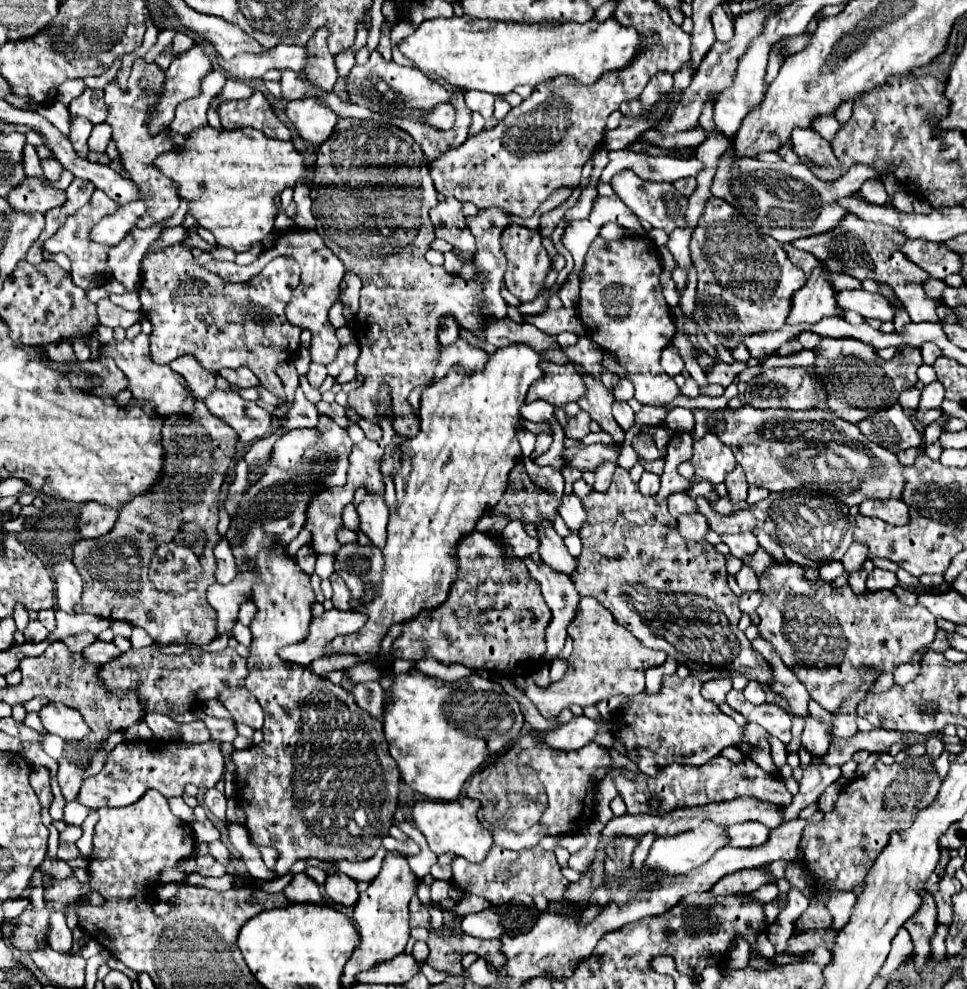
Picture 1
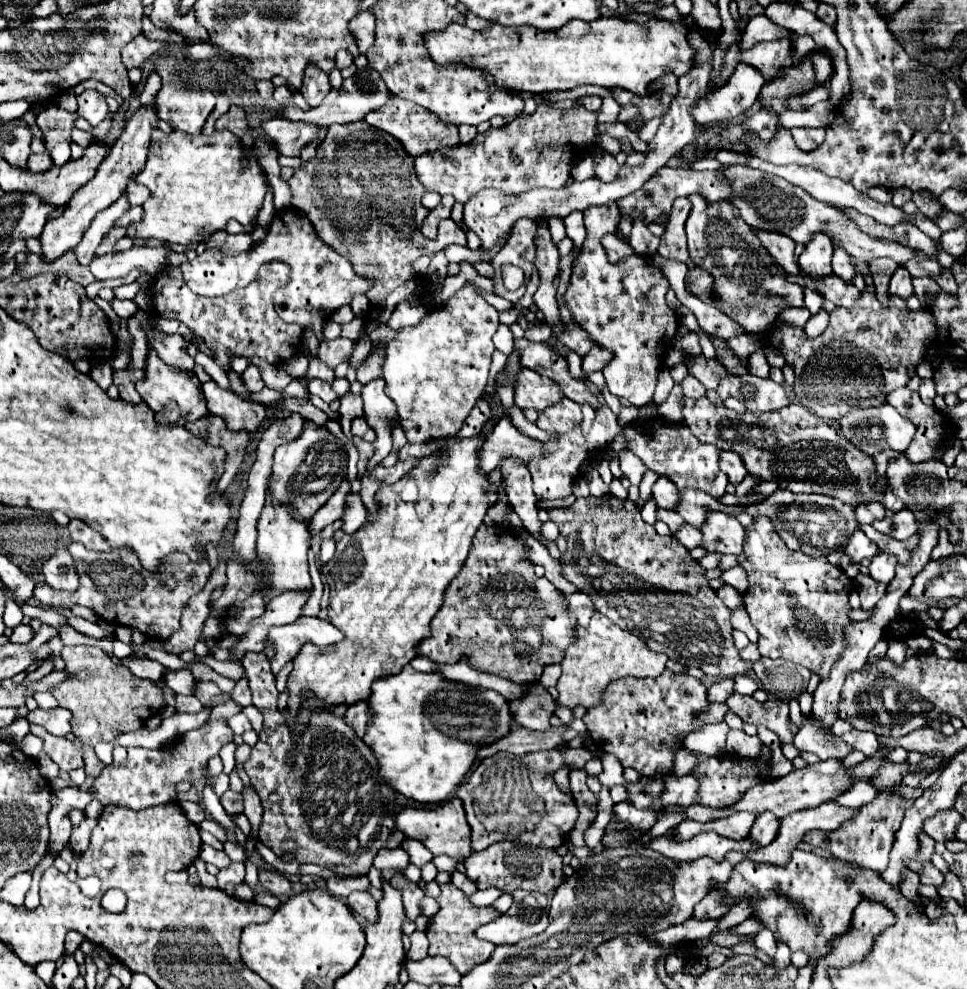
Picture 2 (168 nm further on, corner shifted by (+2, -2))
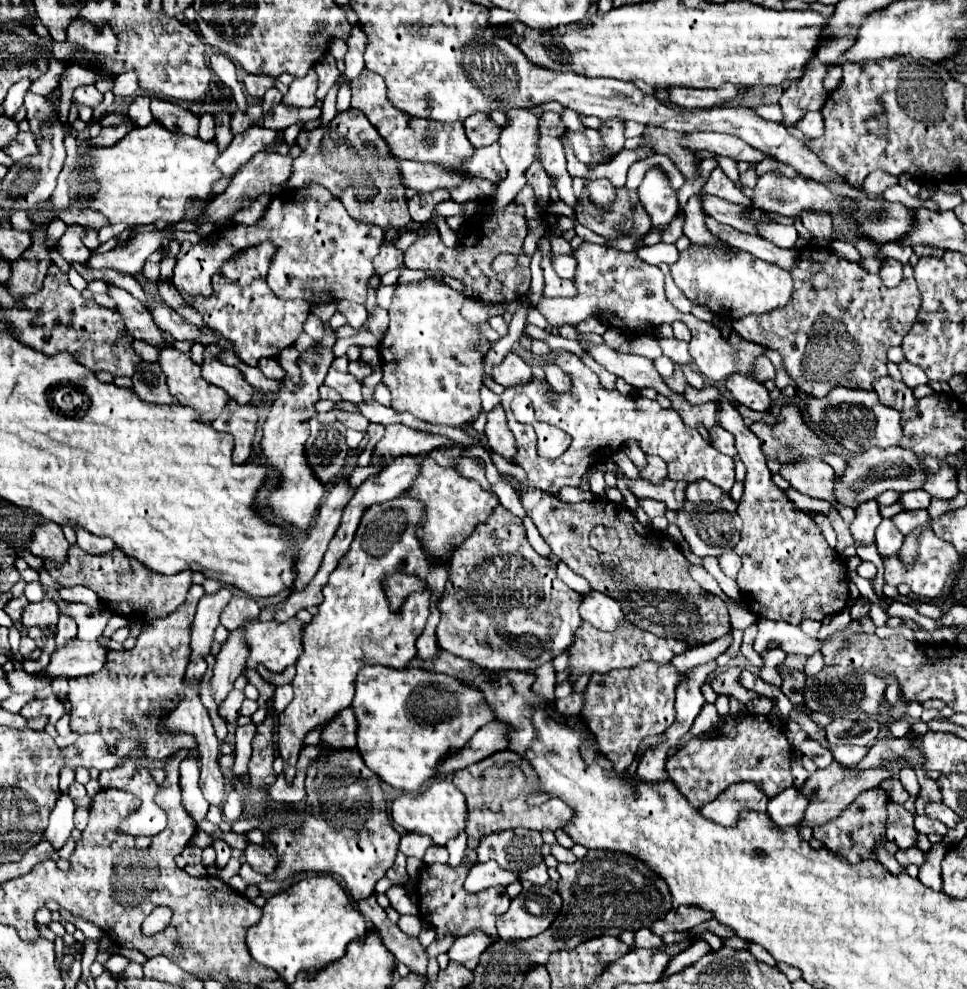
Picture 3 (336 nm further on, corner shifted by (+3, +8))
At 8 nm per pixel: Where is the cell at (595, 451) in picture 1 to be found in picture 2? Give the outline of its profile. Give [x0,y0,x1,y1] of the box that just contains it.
[479,416,543,474]

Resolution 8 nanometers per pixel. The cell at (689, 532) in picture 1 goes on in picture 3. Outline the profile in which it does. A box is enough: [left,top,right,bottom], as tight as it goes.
[640,498,666,518]

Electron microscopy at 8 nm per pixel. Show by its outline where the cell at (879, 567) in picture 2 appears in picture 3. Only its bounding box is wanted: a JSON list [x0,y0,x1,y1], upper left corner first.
[876,518,904,558]

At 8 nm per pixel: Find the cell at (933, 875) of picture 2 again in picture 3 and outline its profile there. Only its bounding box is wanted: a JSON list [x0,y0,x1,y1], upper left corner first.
[898,846,926,868]

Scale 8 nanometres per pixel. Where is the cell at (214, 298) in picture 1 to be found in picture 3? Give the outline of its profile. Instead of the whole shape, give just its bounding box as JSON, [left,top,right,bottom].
[190,242,310,366]

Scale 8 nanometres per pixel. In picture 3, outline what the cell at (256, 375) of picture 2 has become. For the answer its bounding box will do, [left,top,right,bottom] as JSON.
[258,358,284,380]

